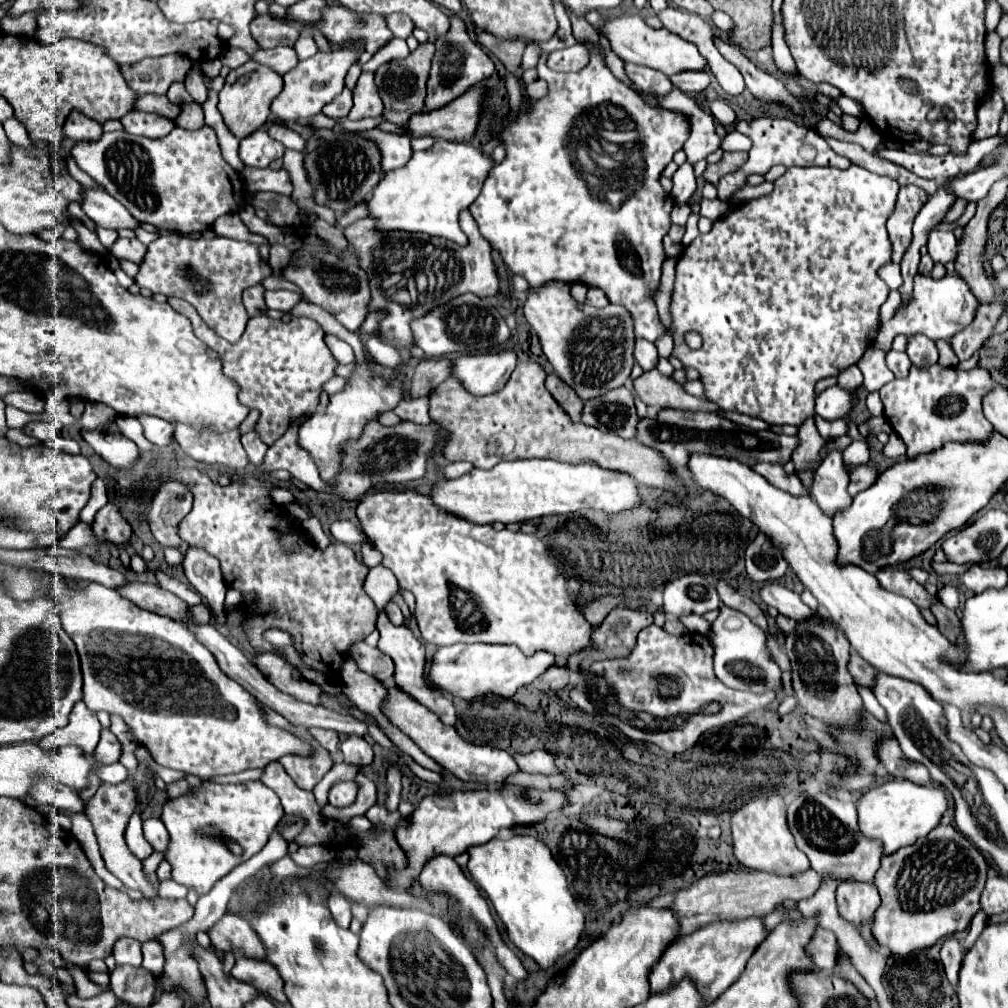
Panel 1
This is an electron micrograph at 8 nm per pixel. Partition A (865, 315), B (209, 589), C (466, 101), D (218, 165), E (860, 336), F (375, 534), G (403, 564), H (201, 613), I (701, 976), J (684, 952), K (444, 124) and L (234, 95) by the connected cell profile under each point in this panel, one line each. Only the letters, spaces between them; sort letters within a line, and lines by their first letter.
A E
B
C K
D
F G
H
I J
L

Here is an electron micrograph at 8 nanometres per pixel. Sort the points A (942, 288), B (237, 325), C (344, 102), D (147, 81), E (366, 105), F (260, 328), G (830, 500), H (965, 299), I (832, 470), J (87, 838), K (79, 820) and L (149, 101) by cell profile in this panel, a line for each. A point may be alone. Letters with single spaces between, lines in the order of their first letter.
A H
B
C
D
E
F
G I
J K
L

